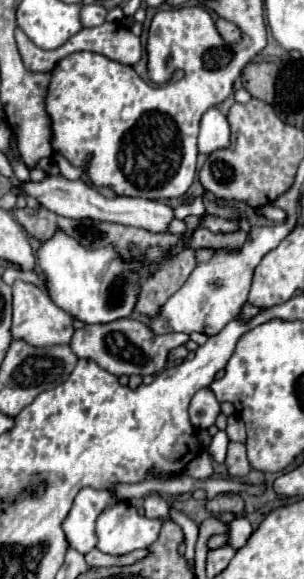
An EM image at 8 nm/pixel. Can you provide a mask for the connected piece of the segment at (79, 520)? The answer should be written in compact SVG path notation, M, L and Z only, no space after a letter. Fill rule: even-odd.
M82 488L78 496L74 498L72 510L68 512L62 530L66 534L66 540L70 548L78 550L80 554L86 554L94 550L96 546L96 534L94 534L94 522L106 506L116 502L114 494L110 490L94 490L94 488Z

